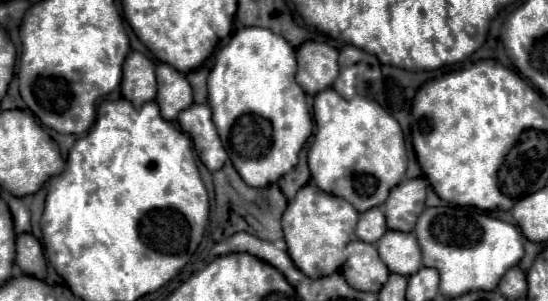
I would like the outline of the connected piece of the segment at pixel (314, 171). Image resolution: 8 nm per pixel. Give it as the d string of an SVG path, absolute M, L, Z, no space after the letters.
M329 87L315 95L313 117L315 117L317 133L307 153L307 165L313 183L327 193L345 197L359 213L375 205L381 205L387 199L389 191L405 177L405 169L407 169L407 149L405 149L403 131L399 123L393 119L393 115L389 115L375 99L367 99L361 95L355 95L353 99L343 99L335 89Z

